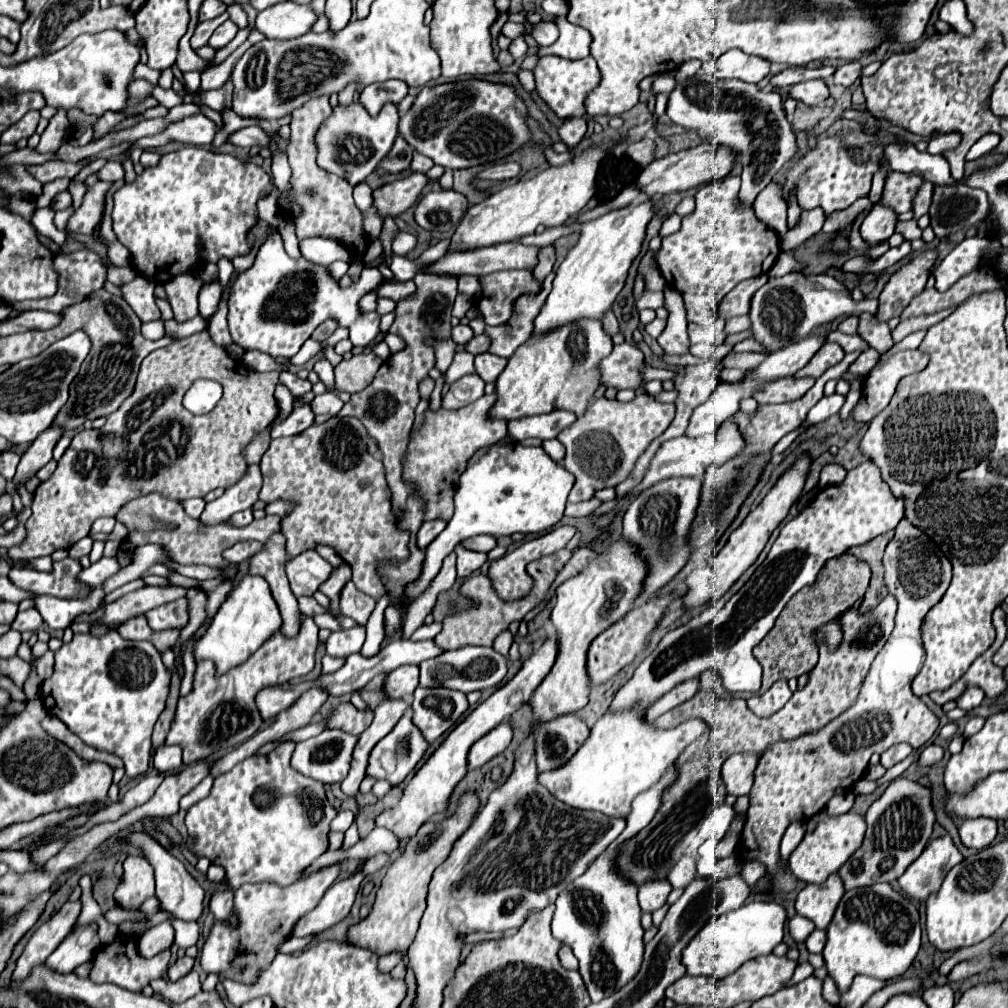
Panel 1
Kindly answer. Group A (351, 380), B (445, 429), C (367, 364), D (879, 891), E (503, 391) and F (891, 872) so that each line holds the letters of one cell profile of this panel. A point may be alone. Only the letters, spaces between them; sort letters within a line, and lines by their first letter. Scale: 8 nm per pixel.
A C
B
D
E
F

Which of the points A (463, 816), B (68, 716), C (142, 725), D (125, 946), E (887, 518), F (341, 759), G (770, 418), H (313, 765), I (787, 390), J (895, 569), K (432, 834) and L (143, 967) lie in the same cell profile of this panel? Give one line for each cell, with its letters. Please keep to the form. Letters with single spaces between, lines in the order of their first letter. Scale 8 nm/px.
A K
B C
D L
E
F H
G
I
J

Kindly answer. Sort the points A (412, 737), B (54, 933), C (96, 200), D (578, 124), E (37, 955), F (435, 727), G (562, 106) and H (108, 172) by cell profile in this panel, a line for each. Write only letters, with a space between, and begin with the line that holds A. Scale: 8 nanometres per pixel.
A
B E
C
D
F
G
H

